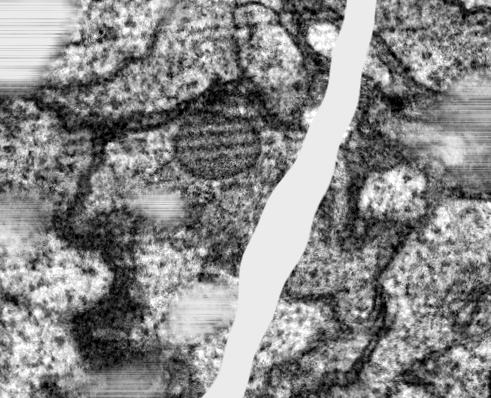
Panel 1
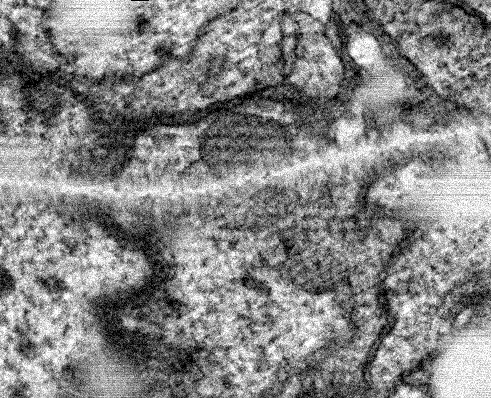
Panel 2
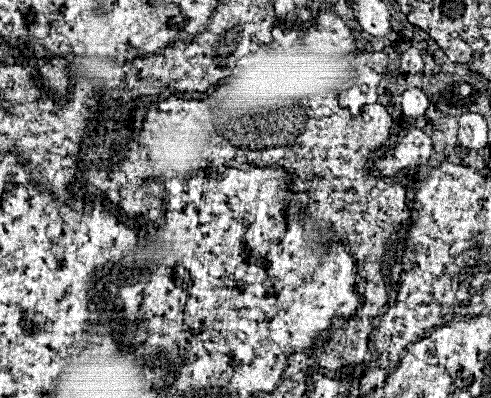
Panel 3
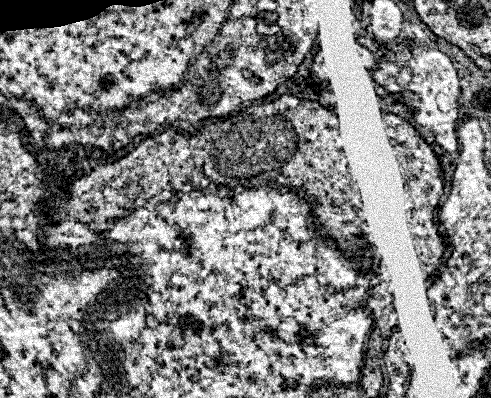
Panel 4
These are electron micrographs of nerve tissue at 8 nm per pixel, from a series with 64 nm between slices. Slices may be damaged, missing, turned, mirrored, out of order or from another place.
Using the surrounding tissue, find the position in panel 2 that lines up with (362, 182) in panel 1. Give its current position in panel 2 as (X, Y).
(375, 177)

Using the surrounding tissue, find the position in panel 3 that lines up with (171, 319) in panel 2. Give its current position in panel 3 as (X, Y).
(174, 295)

